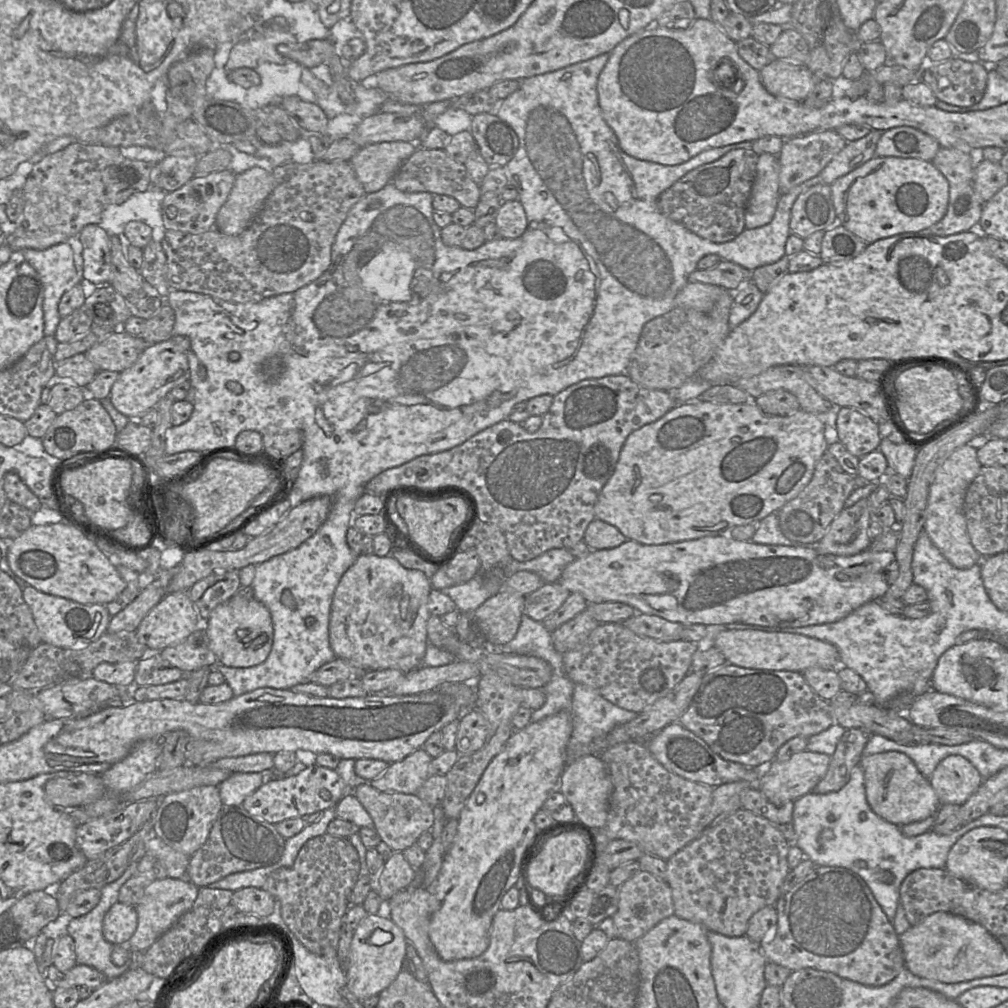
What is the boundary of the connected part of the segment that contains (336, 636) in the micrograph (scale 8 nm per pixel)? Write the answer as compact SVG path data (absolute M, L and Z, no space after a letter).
M359 555L342 576L331 605L329 642L337 658L364 670L397 669L409 673L423 665L428 644L428 598L432 585L419 570L406 569L392 555Z

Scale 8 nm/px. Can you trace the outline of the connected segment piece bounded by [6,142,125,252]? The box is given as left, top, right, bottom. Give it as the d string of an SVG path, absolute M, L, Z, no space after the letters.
M81 142L46 155L33 166L25 182L25 205L14 232L6 236L8 246L13 252L26 248L44 250L78 236L88 224L98 225L107 206L102 171L124 159L118 147Z

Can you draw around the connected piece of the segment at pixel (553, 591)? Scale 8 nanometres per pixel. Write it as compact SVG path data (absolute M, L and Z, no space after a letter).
M558 582L544 583L535 592L525 597L524 614L542 622L557 611L571 592Z

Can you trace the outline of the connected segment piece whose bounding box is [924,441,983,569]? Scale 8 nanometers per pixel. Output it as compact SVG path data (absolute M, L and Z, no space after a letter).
M971 441L957 448L937 468L930 486L924 524L924 530L934 545L954 567L959 569L970 568L981 563L983 559L971 543L964 513L966 491L982 467L977 457L975 442Z

